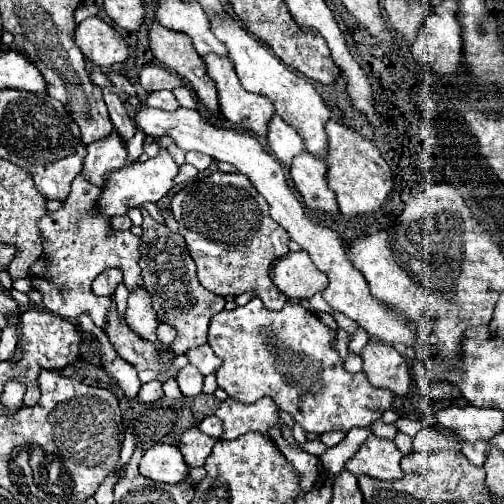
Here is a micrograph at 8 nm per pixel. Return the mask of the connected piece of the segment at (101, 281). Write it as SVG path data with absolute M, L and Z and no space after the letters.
M107 268L93 280L93 292L97 296L111 296L121 280L123 280L123 274L119 268Z

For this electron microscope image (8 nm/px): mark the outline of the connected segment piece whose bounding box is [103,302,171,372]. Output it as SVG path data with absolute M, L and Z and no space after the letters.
M115 302L111 304L111 308L107 312L107 324L105 324L103 332L107 334L107 338L113 344L115 352L125 362L135 366L137 370L161 372L171 362L171 354L169 352L165 352L155 342L149 342L149 340L141 338L137 332L133 332L125 324L125 318L117 312Z

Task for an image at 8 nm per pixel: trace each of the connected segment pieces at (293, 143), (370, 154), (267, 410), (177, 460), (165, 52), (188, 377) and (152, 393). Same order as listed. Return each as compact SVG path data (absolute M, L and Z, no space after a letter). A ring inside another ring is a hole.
M273 114L269 120L269 130L267 130L267 140L273 156L289 168L293 156L301 154L305 150L299 134L281 120L281 116Z
M329 120L325 124L325 132L329 136L329 154L325 158L327 162L325 178L329 182L329 188L335 192L339 210L347 216L379 210L393 188L391 170L383 160L379 148L371 140L359 136L353 128L339 124L337 120Z
M227 398L215 412L217 418L221 418L225 426L227 440L233 440L247 432L263 432L267 434L271 426L281 428L283 436L289 440L291 446L295 446L295 438L291 434L291 428L285 426L277 416L277 406L269 398L261 398L253 404L241 404L233 398Z
M157 444L145 452L139 464L139 472L145 478L151 478L153 482L177 484L185 480L189 466L185 466L185 460L177 446Z
M153 22L151 28L149 28L149 46L151 46L151 52L153 56L163 62L169 70L173 70L179 78L187 80L187 84L193 88L193 92L197 94L199 102L211 112L211 114L217 114L219 110L219 100L217 100L217 90L215 90L215 84L213 80L207 76L205 72L205 64L201 60L201 56L195 52L191 40L187 34L183 32L173 32L169 28L163 28L159 22Z
M185 366L177 376L179 388L185 396L197 396L203 390L203 374L195 366Z
M153 380L153 382L147 382L147 384L143 384L141 386L141 390L139 390L139 400L141 402L153 402L153 400L159 400L161 396L163 396L163 388L161 388L163 384L159 382L159 380ZM147 398L147 400L145 400Z

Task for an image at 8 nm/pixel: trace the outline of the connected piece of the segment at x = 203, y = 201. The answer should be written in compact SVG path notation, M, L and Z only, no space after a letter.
M213 172L203 180L195 180L173 196L171 212L179 224L179 234L185 238L189 254L197 264L197 278L209 292L219 296L237 296L247 290L257 290L257 296L263 300L267 310L281 310L285 306L287 298L271 282L269 268L277 258L289 252L289 234L269 216L265 198L253 188L247 176Z

